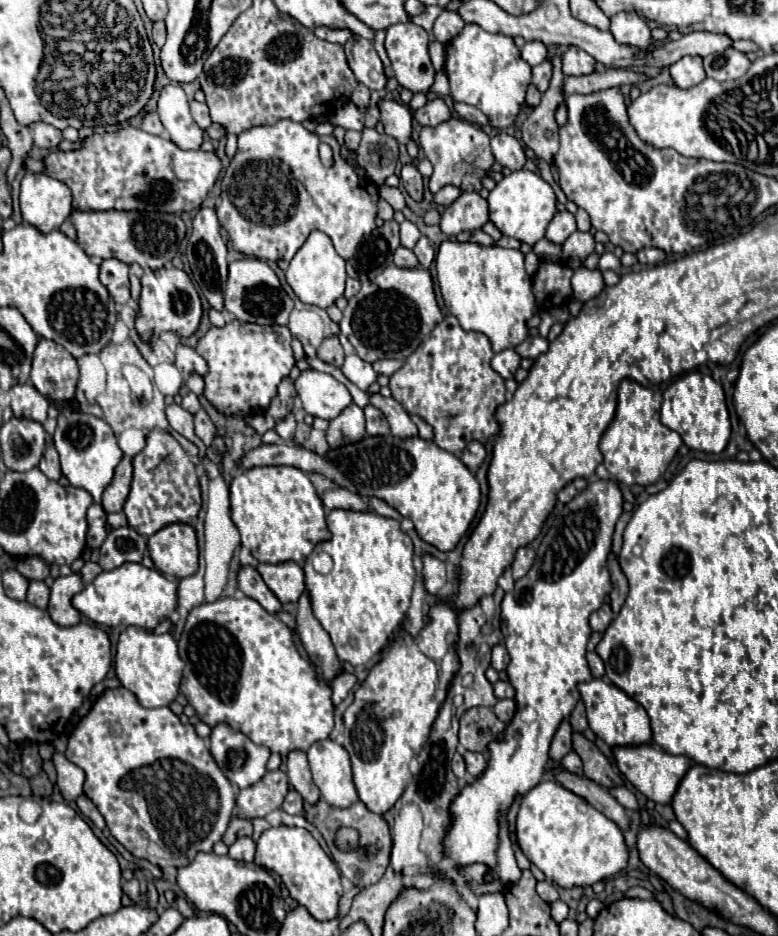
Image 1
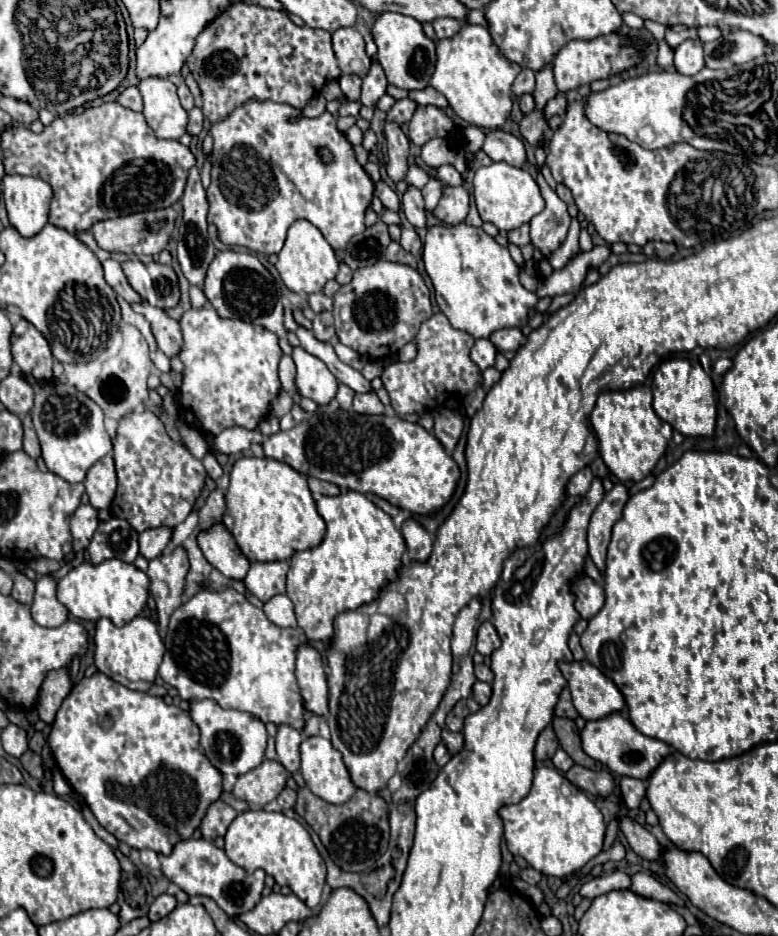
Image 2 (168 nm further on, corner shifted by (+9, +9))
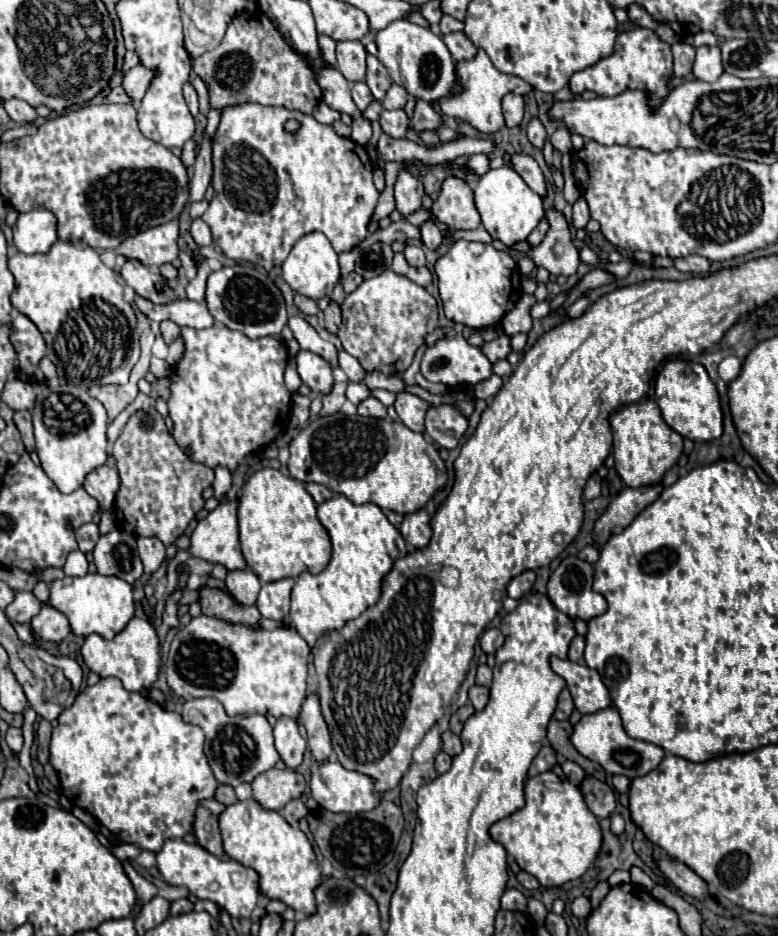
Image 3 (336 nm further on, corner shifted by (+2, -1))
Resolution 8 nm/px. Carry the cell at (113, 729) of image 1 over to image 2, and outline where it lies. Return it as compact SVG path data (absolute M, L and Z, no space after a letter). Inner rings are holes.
M101 672L83 678L73 686L55 716L49 744L63 776L71 788L83 796L99 824L117 840L137 850L153 850L165 856L171 854L177 842L193 836L201 826L207 808L217 802L223 792L223 776L201 752L199 728L189 712L165 704L163 698L127 690Z

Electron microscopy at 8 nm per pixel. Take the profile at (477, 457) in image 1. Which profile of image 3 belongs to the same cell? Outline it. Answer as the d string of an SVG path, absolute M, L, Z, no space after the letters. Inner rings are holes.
M452 404L430 406L426 412L426 432L444 448L452 450L468 428L468 418Z

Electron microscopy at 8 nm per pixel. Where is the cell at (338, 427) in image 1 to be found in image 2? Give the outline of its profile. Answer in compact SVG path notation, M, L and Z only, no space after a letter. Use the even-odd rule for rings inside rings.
M339 384L339 390L337 390L337 396L335 396L335 400L337 400L337 404L339 404L339 408L341 408L341 410L349 410L349 408L351 408L353 394L355 394L355 392L353 392L349 386L343 386L343 384Z

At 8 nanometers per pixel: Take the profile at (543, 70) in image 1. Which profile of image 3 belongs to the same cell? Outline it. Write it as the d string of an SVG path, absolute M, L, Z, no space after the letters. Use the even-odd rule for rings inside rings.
M506 94L502 98L502 114L504 114L508 128L518 126L522 122L522 114L524 114L524 98L518 94Z

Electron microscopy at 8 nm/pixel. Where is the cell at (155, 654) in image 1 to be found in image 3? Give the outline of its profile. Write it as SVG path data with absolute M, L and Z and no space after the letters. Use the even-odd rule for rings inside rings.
M132 618L128 626L118 632L112 640L104 640L98 634L86 636L80 654L84 658L84 664L96 672L100 678L116 676L122 680L122 686L128 692L140 692L142 688L150 688L158 678L158 666L160 666L160 642L156 636L156 630L150 622L142 618Z

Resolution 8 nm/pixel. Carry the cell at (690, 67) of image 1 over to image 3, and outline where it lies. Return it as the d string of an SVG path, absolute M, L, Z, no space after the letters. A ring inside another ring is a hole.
M700 46L696 50L694 60L694 76L704 82L716 82L722 76L722 58L720 58L720 46Z

